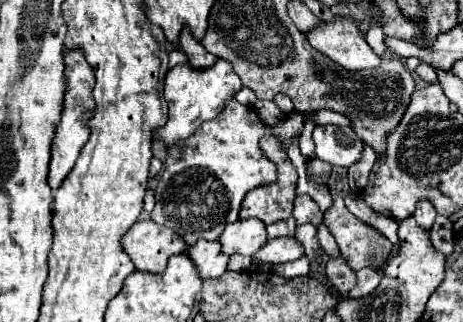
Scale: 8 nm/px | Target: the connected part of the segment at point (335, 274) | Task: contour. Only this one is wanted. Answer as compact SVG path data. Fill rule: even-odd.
M342 255L330 257L330 261L326 263L326 277L344 297L356 285L356 273L348 267L348 263Z

